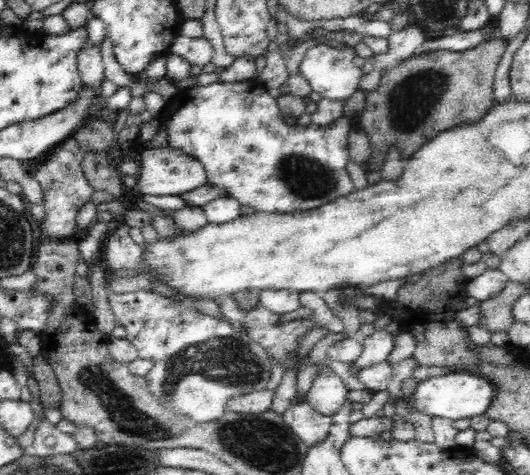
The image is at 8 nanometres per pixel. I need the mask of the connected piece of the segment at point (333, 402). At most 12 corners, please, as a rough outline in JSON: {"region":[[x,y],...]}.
{"region":[[326,365],[316,371],[302,398],[332,416],[349,392]]}

